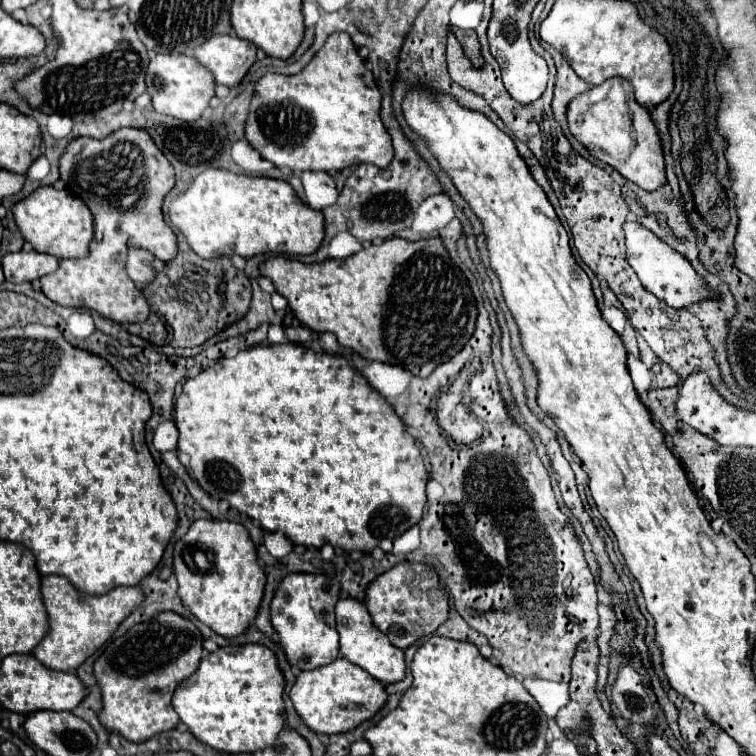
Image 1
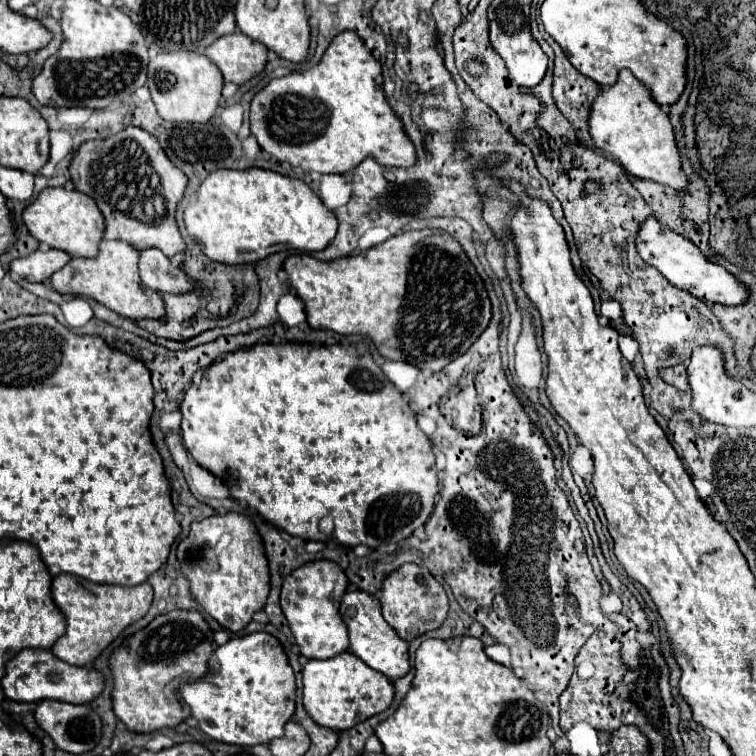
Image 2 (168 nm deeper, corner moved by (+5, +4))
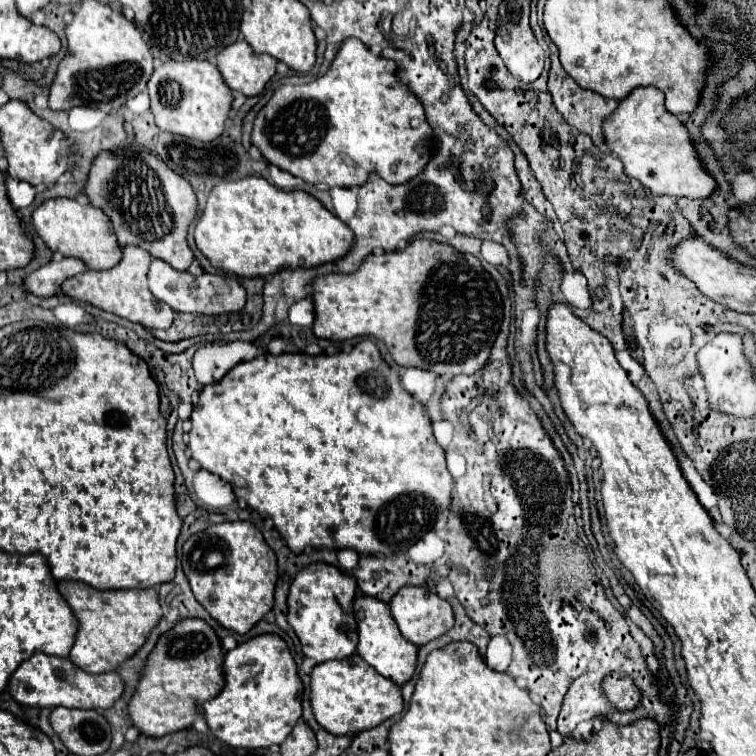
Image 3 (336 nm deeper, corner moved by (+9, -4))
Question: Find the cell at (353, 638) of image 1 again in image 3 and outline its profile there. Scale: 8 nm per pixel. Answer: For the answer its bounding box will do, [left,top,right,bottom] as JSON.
[353,595,417,685]

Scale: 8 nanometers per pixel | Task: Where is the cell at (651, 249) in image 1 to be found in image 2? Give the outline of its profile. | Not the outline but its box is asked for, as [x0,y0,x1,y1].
[637,217,751,305]

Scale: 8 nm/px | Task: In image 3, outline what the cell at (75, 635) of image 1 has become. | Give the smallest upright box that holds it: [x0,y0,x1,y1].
[59,581,161,673]

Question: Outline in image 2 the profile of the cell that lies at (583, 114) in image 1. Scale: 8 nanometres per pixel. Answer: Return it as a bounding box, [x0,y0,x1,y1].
[589,71,689,191]

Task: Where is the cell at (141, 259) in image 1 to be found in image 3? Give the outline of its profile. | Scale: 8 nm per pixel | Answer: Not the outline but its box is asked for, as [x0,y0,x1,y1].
[149,259,245,313]

